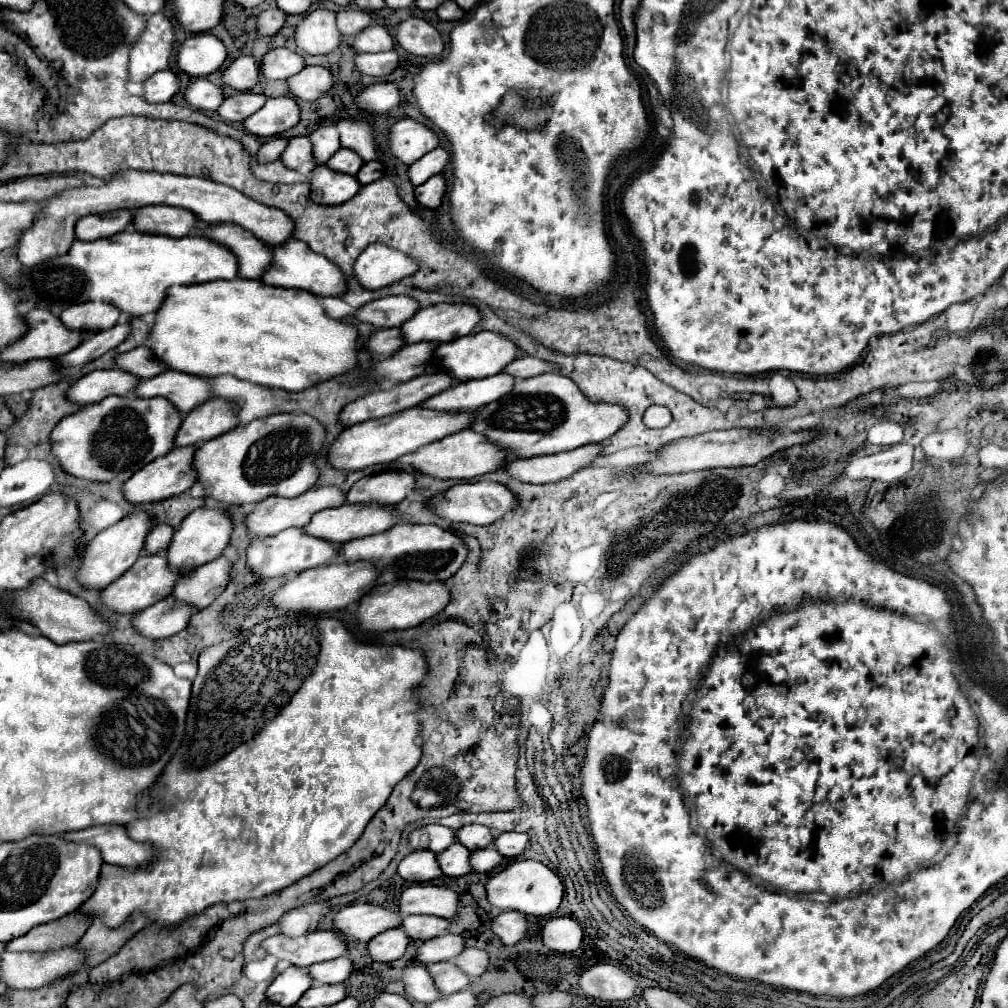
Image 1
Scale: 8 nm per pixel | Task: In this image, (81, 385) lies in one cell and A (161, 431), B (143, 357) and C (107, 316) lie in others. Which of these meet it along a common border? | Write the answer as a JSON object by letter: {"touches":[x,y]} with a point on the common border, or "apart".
{"A":{"touches":[106,398]},"B":{"touches":[128,372]},"C":"apart"}

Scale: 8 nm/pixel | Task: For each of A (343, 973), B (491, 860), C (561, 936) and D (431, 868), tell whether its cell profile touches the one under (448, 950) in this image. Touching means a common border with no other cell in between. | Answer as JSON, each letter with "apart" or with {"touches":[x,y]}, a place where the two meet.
{"A":"apart","B":"apart","C":"apart","D":"apart"}

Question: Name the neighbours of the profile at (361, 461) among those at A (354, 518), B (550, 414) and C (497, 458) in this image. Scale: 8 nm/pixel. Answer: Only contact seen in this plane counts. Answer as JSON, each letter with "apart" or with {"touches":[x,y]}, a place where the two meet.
{"A":"apart","B":{"touches":[473,419]},"C":{"touches":[438,439]}}

